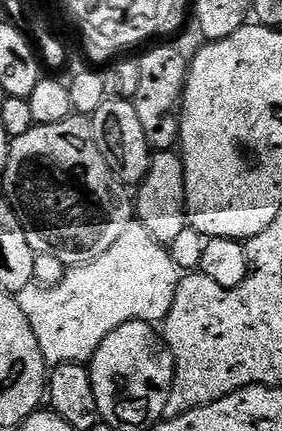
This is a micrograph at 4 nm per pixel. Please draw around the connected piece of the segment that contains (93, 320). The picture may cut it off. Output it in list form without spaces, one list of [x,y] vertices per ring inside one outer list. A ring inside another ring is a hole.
[[[134,221],[102,257],[94,257],[81,267],[67,268],[61,283],[53,287],[42,287],[36,282],[26,285],[26,289],[18,293],[18,298],[22,313],[26,313],[26,321],[30,321],[30,329],[34,329],[34,337],[38,337],[38,349],[42,349],[45,364],[53,368],[64,363],[84,365],[98,353],[98,345],[102,345],[114,329],[139,319],[153,325],[163,324],[170,313],[170,305],[174,305],[181,278],[182,271],[172,260],[169,248],[150,237],[143,225]]]

